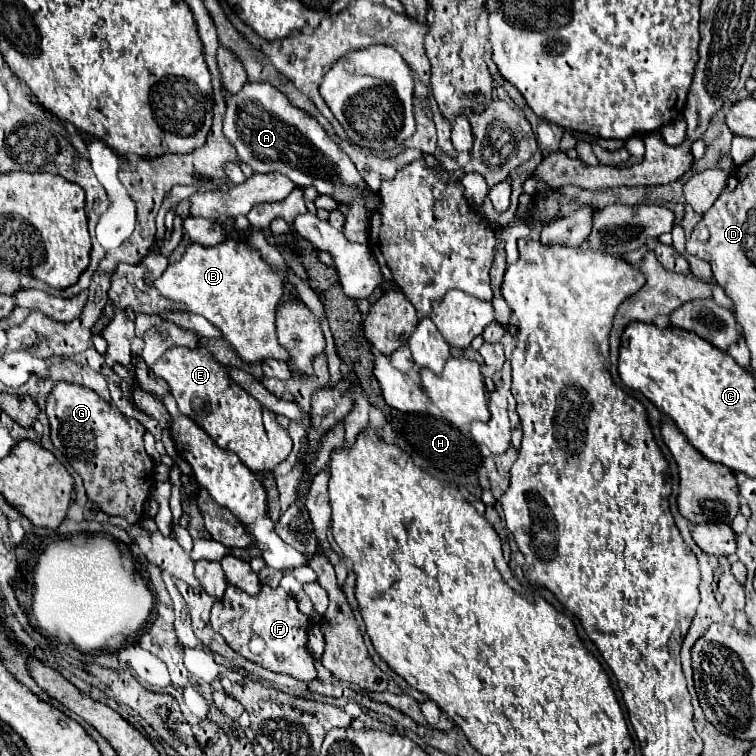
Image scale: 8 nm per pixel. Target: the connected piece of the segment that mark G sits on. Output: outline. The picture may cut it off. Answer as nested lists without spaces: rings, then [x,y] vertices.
[[[57,382],[47,398],[47,418],[51,424],[53,446],[67,458],[67,462],[81,474],[87,496],[109,516],[121,516],[135,524],[143,518],[145,502],[155,484],[155,464],[143,448],[145,428],[135,420],[121,414],[113,404],[105,402],[99,394],[75,382]]]

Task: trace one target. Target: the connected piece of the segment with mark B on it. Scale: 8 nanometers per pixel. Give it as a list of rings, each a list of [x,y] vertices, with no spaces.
[[[225,240],[219,246],[191,244],[183,258],[169,264],[161,278],[155,280],[155,288],[165,298],[187,304],[189,312],[201,314],[215,324],[245,362],[267,358],[289,362],[291,354],[283,350],[275,334],[275,312],[283,296],[285,280],[285,270],[267,264],[255,246],[243,240]]]

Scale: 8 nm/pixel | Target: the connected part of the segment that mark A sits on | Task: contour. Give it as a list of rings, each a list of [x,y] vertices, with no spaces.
[[[247,82],[241,92],[225,94],[225,104],[227,104],[227,110],[225,110],[225,118],[223,118],[223,134],[235,146],[239,160],[249,164],[255,172],[287,174],[299,188],[315,186],[321,194],[333,196],[339,204],[343,204],[343,202],[349,204],[355,196],[363,196],[365,208],[369,212],[379,210],[379,196],[375,192],[369,192],[363,186],[363,178],[359,178],[359,172],[355,170],[355,166],[347,158],[347,154],[343,154],[343,150],[339,150],[339,146],[335,146],[335,142],[327,136],[327,132],[321,128],[321,124],[317,120],[313,120],[309,114],[303,114],[299,108],[291,106],[291,102],[287,102],[287,98],[279,90],[275,90],[271,84]]]

